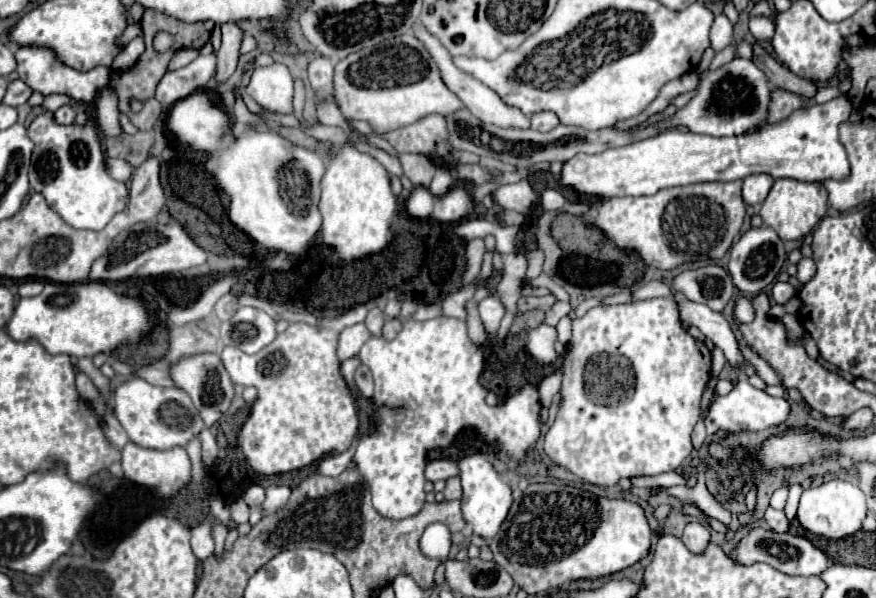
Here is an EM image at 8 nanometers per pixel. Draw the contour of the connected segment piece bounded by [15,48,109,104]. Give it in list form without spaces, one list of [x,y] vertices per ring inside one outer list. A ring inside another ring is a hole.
[[[17,48],[15,50],[15,58],[17,58],[17,74],[19,78],[29,84],[35,92],[41,92],[45,96],[49,94],[67,94],[75,100],[83,100],[85,104],[91,104],[93,98],[97,96],[97,92],[109,82],[109,68],[105,66],[97,66],[89,72],[79,72],[75,68],[69,68],[65,64],[61,64],[53,52],[45,52],[45,48]]]

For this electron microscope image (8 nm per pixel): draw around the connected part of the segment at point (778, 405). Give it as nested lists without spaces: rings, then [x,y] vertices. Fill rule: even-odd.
[[[745,378],[739,380],[735,384],[735,388],[727,394],[727,396],[719,396],[707,412],[705,418],[705,428],[707,428],[707,436],[713,436],[719,430],[725,432],[743,432],[743,430],[767,430],[771,426],[779,426],[781,422],[785,422],[789,414],[789,404],[783,398],[773,398],[769,394],[765,394],[763,390],[753,388]]]

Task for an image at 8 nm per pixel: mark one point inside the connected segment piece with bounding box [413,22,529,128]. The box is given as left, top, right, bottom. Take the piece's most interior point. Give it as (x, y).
(483, 102)

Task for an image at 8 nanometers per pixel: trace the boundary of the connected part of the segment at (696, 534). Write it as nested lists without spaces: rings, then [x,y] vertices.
[[[691,522],[685,526],[681,540],[693,554],[701,554],[701,552],[705,552],[705,548],[709,544],[709,530],[707,530],[707,526],[703,526],[699,522]]]

